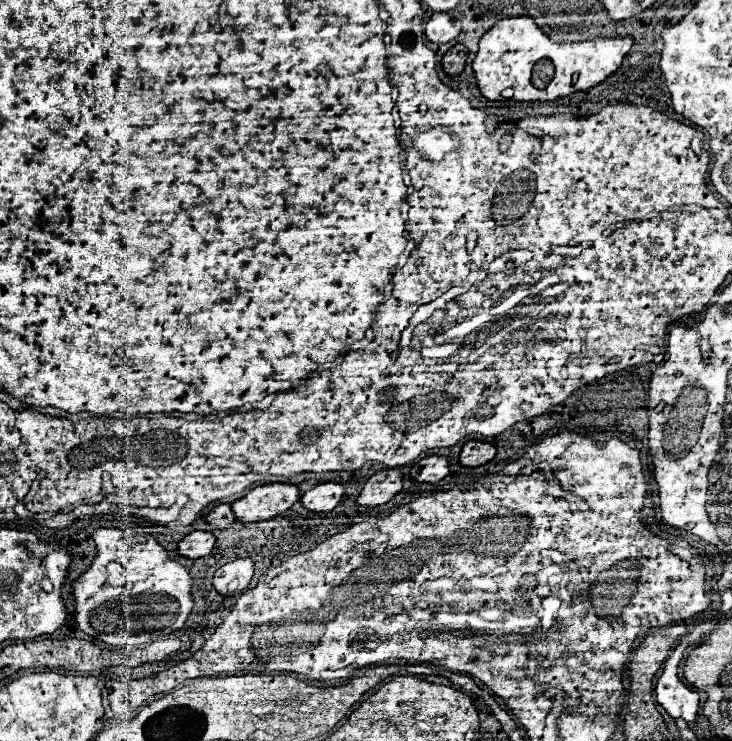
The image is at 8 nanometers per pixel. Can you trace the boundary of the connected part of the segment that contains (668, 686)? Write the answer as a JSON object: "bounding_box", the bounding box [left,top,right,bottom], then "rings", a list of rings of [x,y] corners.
{"bounding_box":[655,649,699,723],"rings":[[[679,649],[665,661],[665,669],[659,675],[657,685],[655,685],[655,695],[657,695],[657,703],[673,719],[683,719],[687,723],[695,723],[697,709],[699,709],[699,695],[695,689],[687,687],[677,675],[681,659],[683,659],[683,651]]]}

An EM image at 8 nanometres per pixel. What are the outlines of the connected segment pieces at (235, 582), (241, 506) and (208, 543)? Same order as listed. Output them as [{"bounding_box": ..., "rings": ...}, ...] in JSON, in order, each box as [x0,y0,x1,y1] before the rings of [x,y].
[{"bounding_box":[213,557,253,595],"rings":[[[249,557],[235,559],[231,563],[221,565],[215,571],[213,587],[221,595],[237,595],[237,593],[241,593],[243,589],[249,587],[251,577],[253,577],[253,561]]]},{"bounding_box":[233,483,299,521],"rings":[[[265,483],[253,487],[245,497],[233,503],[239,521],[265,521],[291,509],[299,501],[299,489],[291,483]]]},{"bounding_box":[179,531,215,559],"rings":[[[193,531],[189,535],[185,535],[181,541],[179,541],[179,553],[183,557],[191,557],[191,559],[197,559],[197,557],[205,557],[211,553],[215,545],[215,535],[211,531]]]}]

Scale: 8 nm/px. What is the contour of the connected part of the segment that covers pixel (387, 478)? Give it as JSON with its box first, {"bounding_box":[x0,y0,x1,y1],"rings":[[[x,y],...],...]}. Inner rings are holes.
{"bounding_box":[359,467,403,507],"rings":[[[387,467],[371,475],[359,495],[359,505],[377,507],[391,501],[403,487],[403,473],[397,467]]]}

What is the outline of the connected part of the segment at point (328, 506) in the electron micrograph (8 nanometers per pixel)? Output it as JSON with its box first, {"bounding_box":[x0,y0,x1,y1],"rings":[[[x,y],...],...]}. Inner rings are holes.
{"bounding_box":[301,483,345,511],"rings":[[[319,483],[313,489],[309,489],[303,497],[301,503],[309,511],[333,511],[341,497],[345,495],[345,487],[341,483]]]}

